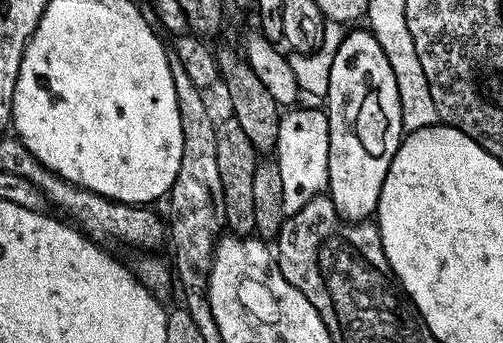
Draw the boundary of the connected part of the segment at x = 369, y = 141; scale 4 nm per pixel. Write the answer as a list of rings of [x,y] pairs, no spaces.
[[[349,30],[345,34],[343,42],[336,50],[334,61],[327,64],[326,67],[326,70],[328,70],[328,107],[326,106],[328,117],[328,186],[326,194],[336,206],[336,213],[340,218],[348,220],[349,223],[362,223],[371,220],[376,214],[378,197],[382,193],[382,181],[386,181],[390,161],[394,161],[394,153],[400,148],[400,140],[404,138],[406,132],[402,121],[402,105],[399,104],[398,82],[395,81],[394,71],[390,67],[390,61],[387,60],[386,53],[383,52],[382,46],[372,35],[371,30],[351,31]]]

